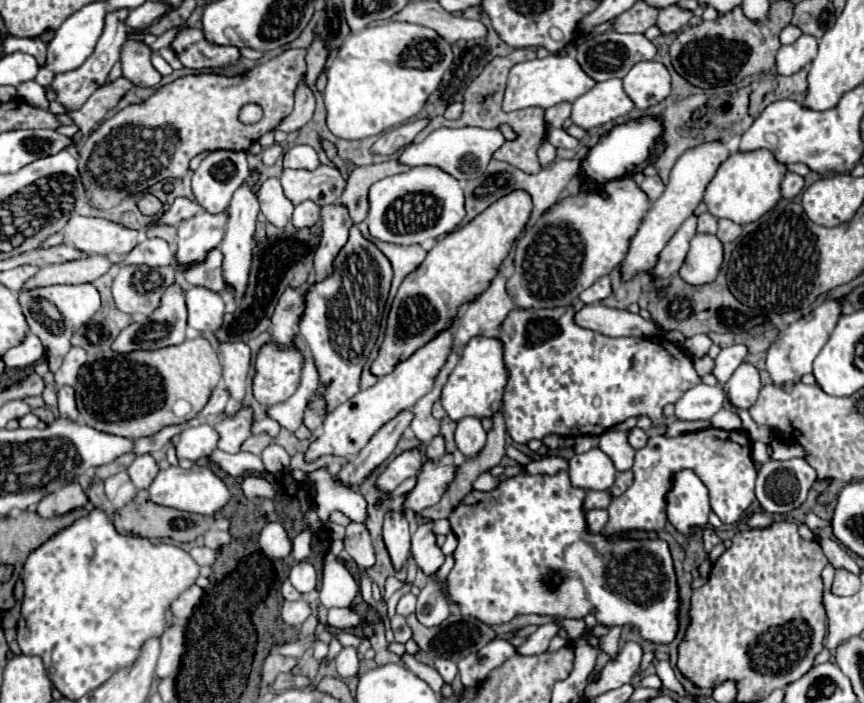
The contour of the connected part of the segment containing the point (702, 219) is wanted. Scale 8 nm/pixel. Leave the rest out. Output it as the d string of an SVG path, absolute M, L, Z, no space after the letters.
M703 212L697 218L697 232L705 232L705 234L715 234L717 232L717 218L709 212Z

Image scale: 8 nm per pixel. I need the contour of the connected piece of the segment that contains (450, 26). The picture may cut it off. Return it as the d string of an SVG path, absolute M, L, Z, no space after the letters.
M437 2L407 4L391 20L403 20L403 22L429 26L451 44L455 44L457 40L479 40L487 36L487 26L483 22L469 20L463 16L453 16L447 10L443 10Z

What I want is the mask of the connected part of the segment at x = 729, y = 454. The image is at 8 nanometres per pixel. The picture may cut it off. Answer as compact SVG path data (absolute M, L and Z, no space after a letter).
M705 428L697 432L687 432L675 438L665 438L653 434L645 448L637 450L633 474L635 480L631 488L613 498L609 504L609 522L603 530L605 536L615 536L625 530L663 530L667 524L667 492L673 486L673 476L681 470L693 470L709 490L711 510L719 516L723 524L735 524L743 512L755 500L755 478L757 470L751 460L751 438L745 430L715 430Z

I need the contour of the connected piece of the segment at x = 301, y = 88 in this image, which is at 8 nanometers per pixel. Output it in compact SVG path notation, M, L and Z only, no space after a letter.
M301 82L297 86L297 92L295 92L295 106L293 106L293 112L289 116L285 116L275 130L283 130L283 132L295 132L299 128L303 128L311 116L313 116L313 110L315 110L315 96L313 92Z

